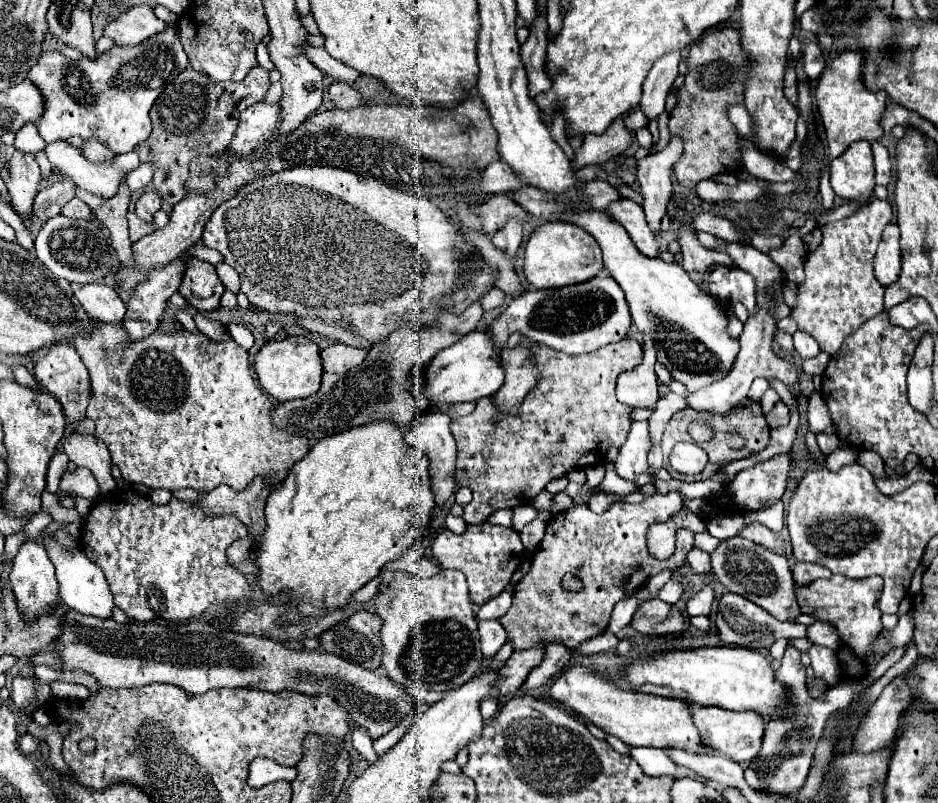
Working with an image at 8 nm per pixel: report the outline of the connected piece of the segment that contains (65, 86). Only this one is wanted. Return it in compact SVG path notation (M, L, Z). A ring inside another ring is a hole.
M167 26L163 32L157 36L151 36L149 40L143 40L141 44L133 48L121 48L115 46L109 52L103 52L97 56L97 60L87 60L81 58L79 62L73 62L65 58L61 52L43 52L37 60L35 66L29 70L29 80L37 84L41 94L45 96L45 114L39 120L39 132L45 142L55 142L55 140L65 140L69 136L79 136L83 140L95 138L107 148L111 148L115 154L125 154L131 152L139 142L147 140L151 134L151 120L149 120L149 110L165 84L179 76L187 68L189 60L187 54L179 42L177 28Z

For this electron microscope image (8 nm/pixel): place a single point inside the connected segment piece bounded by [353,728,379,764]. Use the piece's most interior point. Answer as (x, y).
(363, 744)

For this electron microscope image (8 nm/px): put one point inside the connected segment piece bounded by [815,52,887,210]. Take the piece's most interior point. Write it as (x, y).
(850, 112)

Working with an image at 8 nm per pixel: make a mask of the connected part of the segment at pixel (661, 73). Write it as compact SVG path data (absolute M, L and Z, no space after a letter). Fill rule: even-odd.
M679 52L665 54L663 58L655 62L653 70L643 82L643 98L639 102L639 108L647 116L649 122L657 118L661 112L665 112L665 98L679 74L679 68L677 68L679 60L681 60Z

